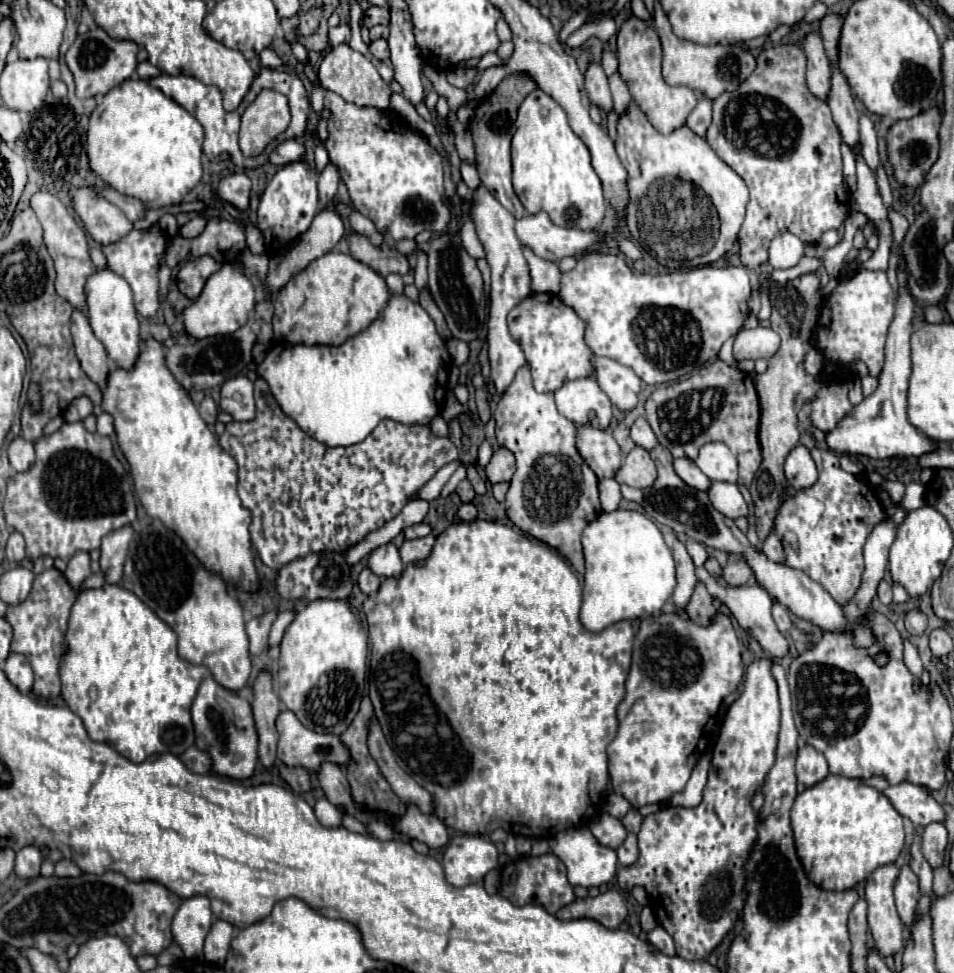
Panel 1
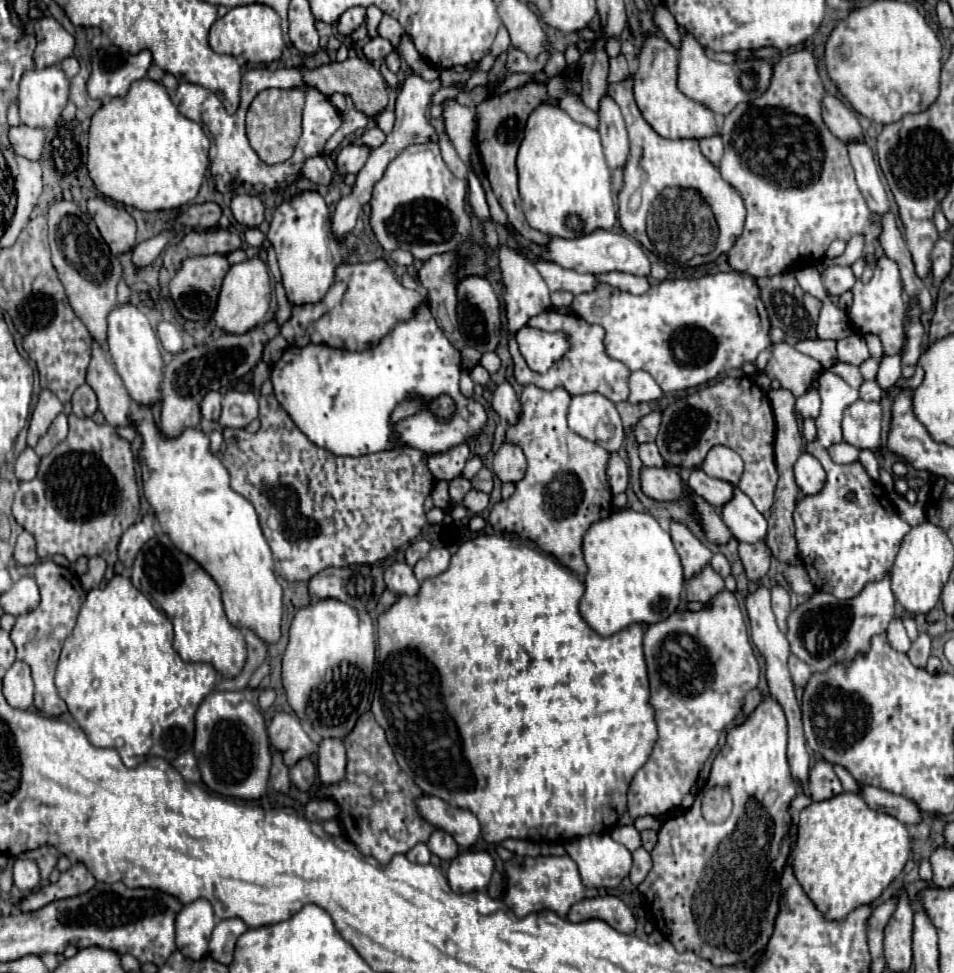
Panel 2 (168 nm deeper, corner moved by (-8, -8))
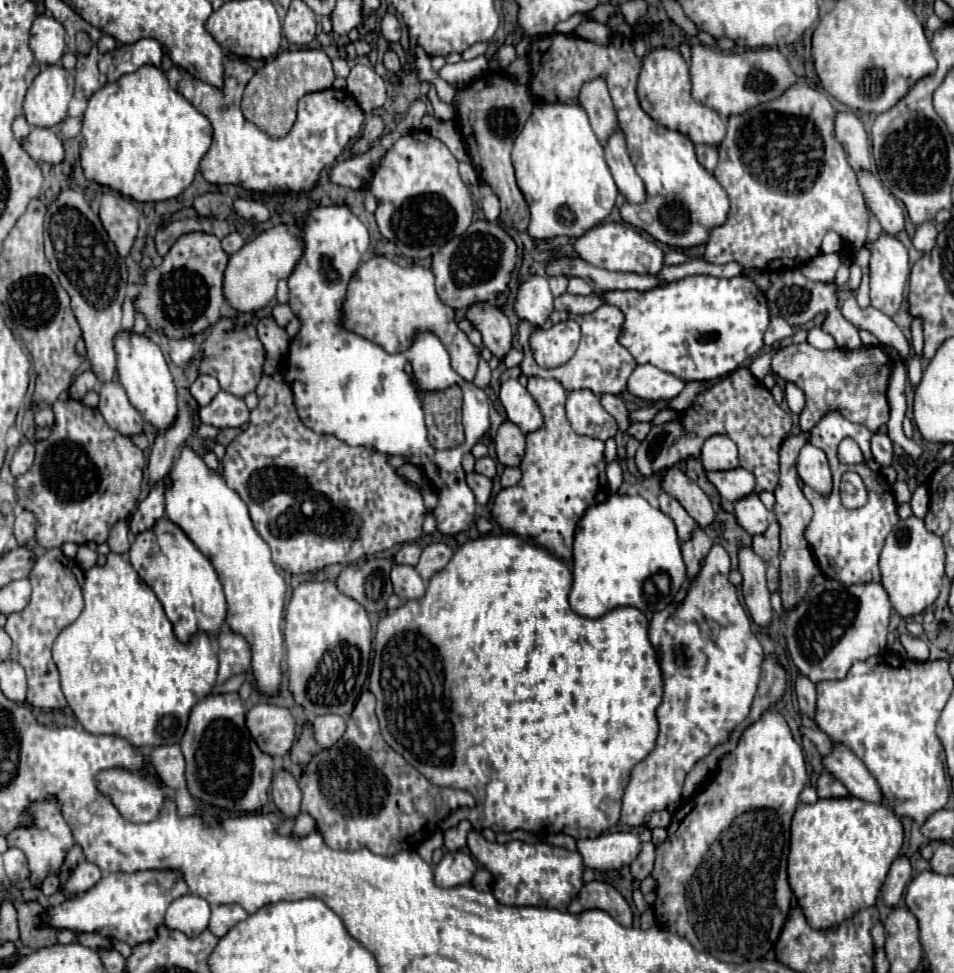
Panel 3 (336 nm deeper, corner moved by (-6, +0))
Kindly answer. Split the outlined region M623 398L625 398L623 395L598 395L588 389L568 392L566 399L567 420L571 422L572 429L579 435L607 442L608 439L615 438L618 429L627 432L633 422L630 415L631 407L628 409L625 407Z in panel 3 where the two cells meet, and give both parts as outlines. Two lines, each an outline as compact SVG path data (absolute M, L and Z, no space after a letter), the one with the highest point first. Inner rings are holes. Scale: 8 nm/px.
M588 389L568 392L566 416L579 435L607 442L618 431L617 420L603 408L600 395Z
M600 395L600 400L602 400L603 408L617 420L618 429L620 429L622 432L627 432L627 429L629 429L629 426L631 426L633 420L630 415L631 407L628 409L625 407L623 398L625 398L623 395Z

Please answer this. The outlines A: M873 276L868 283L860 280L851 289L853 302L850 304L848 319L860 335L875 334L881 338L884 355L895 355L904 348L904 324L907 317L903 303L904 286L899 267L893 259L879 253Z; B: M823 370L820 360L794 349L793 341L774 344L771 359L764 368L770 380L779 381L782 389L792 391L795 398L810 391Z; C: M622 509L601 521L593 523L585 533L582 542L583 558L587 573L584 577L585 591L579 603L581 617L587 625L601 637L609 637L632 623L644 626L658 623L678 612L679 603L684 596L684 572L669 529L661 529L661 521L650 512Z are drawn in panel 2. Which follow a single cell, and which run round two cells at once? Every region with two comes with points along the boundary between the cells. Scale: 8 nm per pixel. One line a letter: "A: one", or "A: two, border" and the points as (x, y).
A: one
B: one
C: one

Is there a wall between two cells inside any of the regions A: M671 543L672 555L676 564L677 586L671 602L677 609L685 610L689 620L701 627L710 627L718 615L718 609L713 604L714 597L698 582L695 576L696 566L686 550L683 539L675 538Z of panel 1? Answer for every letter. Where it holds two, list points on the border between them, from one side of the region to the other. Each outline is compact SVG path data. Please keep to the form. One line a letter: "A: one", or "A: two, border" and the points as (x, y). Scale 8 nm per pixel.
A: two, border (697, 581), (689, 602), (683, 609)

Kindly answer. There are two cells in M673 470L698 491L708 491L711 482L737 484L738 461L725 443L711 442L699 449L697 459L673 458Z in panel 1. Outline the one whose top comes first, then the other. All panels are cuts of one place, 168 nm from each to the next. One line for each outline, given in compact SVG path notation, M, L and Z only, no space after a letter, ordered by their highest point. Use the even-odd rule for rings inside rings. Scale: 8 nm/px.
M711 442L699 449L695 464L709 479L737 484L738 461L725 443Z
M673 458L673 470L689 484L691 488L697 488L698 491L708 491L711 485L711 479L697 467L694 460L686 458Z

